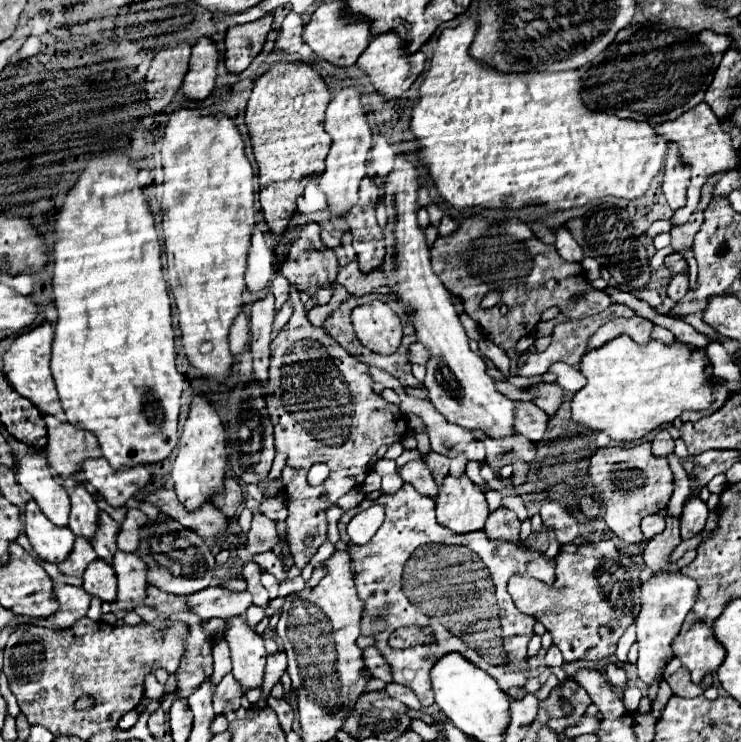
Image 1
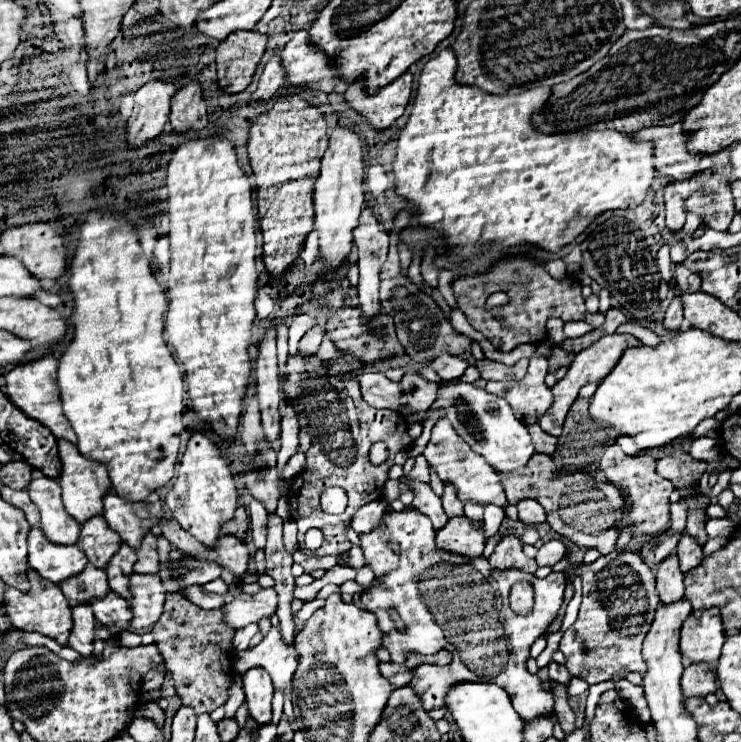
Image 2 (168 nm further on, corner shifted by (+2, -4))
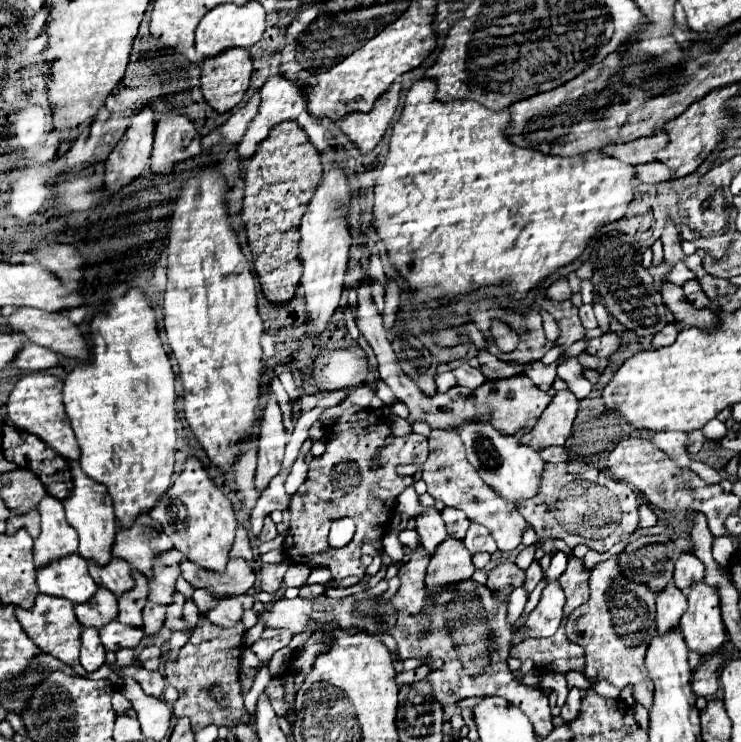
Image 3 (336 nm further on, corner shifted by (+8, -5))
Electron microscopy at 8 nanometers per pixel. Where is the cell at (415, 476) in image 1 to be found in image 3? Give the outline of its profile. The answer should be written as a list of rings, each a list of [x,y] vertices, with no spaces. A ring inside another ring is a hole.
[[[434,506],[424,508],[422,514],[414,518],[414,522],[416,522],[416,532],[422,540],[422,546],[428,550],[428,554],[432,554],[434,548],[448,536],[444,520]]]

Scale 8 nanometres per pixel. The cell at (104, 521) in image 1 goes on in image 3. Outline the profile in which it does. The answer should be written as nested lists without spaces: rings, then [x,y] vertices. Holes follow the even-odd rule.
[[[132,570],[132,578],[134,578],[134,588],[120,594],[118,598],[118,608],[120,608],[118,620],[124,622],[126,626],[142,628],[142,608],[148,598],[148,580],[138,570]]]

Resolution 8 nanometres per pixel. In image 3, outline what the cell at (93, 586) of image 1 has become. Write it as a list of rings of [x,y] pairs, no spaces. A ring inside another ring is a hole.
[[[116,618],[112,622],[108,622],[108,626],[104,626],[104,630],[98,630],[98,632],[100,632],[102,644],[112,652],[116,652],[118,648],[124,648],[124,646],[134,648],[144,636],[144,632],[140,628],[124,626]]]

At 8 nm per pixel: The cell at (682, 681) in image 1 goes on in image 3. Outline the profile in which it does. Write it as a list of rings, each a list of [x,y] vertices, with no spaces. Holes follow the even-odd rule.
[[[714,654],[712,658],[708,658],[704,664],[698,666],[698,670],[692,674],[690,686],[692,692],[696,696],[704,696],[704,698],[712,698],[718,690],[718,670],[722,666],[722,656]]]

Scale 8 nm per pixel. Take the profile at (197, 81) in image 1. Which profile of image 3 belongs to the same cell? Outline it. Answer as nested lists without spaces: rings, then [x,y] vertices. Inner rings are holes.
[[[164,114],[156,124],[154,150],[152,150],[152,172],[166,174],[174,162],[186,160],[200,154],[202,136],[196,132],[194,122],[184,114]]]

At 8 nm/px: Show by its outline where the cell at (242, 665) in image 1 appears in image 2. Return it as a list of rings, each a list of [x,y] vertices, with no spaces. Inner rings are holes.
[[[254,667],[254,669],[250,669],[250,671],[246,671],[242,675],[242,683],[244,683],[246,701],[248,701],[248,709],[250,709],[252,719],[258,725],[272,723],[272,695],[274,695],[274,687],[272,687],[270,675],[264,669]]]

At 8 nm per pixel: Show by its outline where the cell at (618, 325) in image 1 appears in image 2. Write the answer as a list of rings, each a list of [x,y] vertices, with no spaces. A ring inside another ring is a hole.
[[[614,333],[614,335],[610,335],[610,337],[602,337],[600,341],[596,341],[594,345],[590,345],[590,349],[584,349],[582,353],[578,353],[578,355],[574,357],[574,361],[572,361],[568,373],[564,375],[564,379],[558,381],[558,383],[552,387],[554,403],[552,403],[552,407],[548,409],[548,413],[540,419],[542,431],[548,433],[548,435],[554,435],[554,437],[560,437],[560,435],[562,435],[562,425],[564,425],[566,413],[570,411],[574,399],[578,397],[580,387],[586,385],[586,383],[592,383],[592,381],[594,381],[594,383],[602,381],[602,379],[614,369],[614,365],[616,365],[618,359],[622,357],[622,353],[624,353],[628,347],[638,347],[638,345],[640,345],[640,341],[634,339],[632,335],[618,335],[618,333]]]

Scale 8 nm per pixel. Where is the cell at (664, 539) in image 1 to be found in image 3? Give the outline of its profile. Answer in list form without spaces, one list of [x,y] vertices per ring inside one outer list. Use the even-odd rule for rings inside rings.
[[[668,584],[664,590],[656,592],[656,622],[658,622],[658,632],[664,634],[670,628],[678,626],[680,616],[688,608],[686,594],[680,592],[674,584]]]

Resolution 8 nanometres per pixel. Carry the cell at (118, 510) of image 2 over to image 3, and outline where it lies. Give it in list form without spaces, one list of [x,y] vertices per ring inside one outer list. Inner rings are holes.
[[[144,512],[134,520],[130,528],[118,526],[112,554],[124,558],[132,568],[148,576],[152,574],[152,556],[170,548],[172,542],[168,534],[164,534],[162,526]]]

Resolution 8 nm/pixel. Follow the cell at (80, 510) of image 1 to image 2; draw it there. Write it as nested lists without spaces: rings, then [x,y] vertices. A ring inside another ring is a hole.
[[[92,517],[90,521],[86,521],[86,525],[80,527],[80,539],[76,545],[98,569],[106,569],[114,553],[120,549],[118,533],[114,533],[106,525],[104,517]]]

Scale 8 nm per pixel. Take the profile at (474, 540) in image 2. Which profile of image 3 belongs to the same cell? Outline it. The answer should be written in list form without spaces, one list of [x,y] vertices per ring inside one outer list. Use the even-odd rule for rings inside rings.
[[[448,536],[440,546],[436,548],[436,554],[430,556],[430,566],[426,574],[426,586],[428,594],[436,592],[438,588],[466,580],[474,574],[472,554],[464,546],[464,542],[456,542],[456,538]]]

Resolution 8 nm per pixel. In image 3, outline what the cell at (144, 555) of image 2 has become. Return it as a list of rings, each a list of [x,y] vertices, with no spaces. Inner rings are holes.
[[[168,550],[162,552],[154,558],[154,566],[152,566],[152,576],[148,578],[148,598],[152,598],[152,602],[158,604],[168,604],[172,602],[172,594],[176,590],[176,578],[180,576],[180,564],[182,554],[178,550]]]

